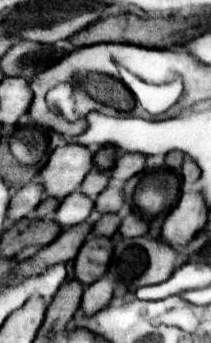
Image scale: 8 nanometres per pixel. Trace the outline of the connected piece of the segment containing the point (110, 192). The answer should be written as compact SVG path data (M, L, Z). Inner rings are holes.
M108 186L96 198L96 210L100 210L102 214L118 212L122 206L124 206L124 190L122 190L122 186Z

